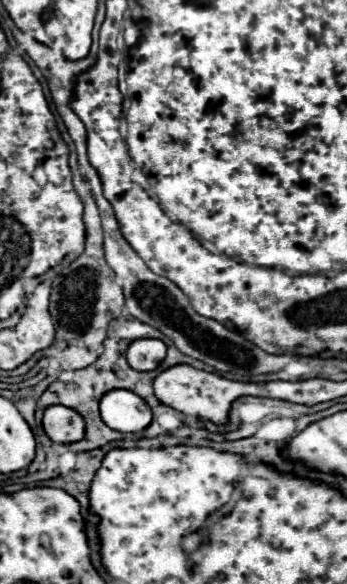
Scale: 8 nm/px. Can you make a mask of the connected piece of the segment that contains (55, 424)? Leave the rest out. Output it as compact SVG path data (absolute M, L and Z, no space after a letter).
M49 406L43 414L43 430L53 442L71 444L83 438L85 422L73 408Z

